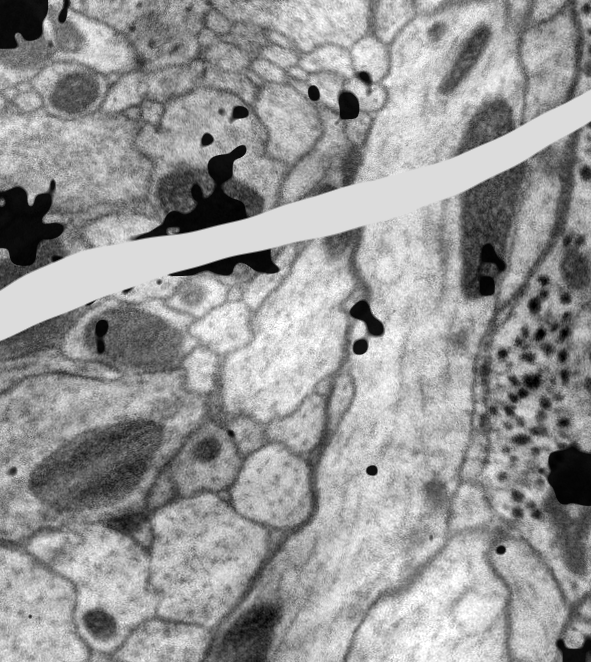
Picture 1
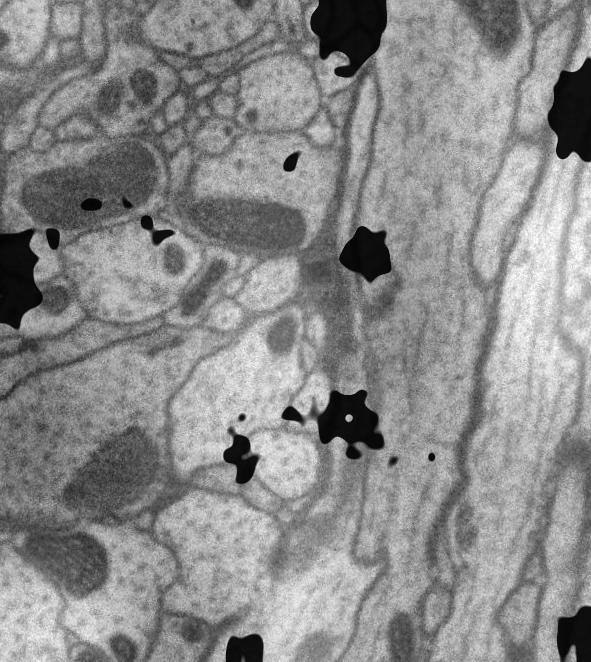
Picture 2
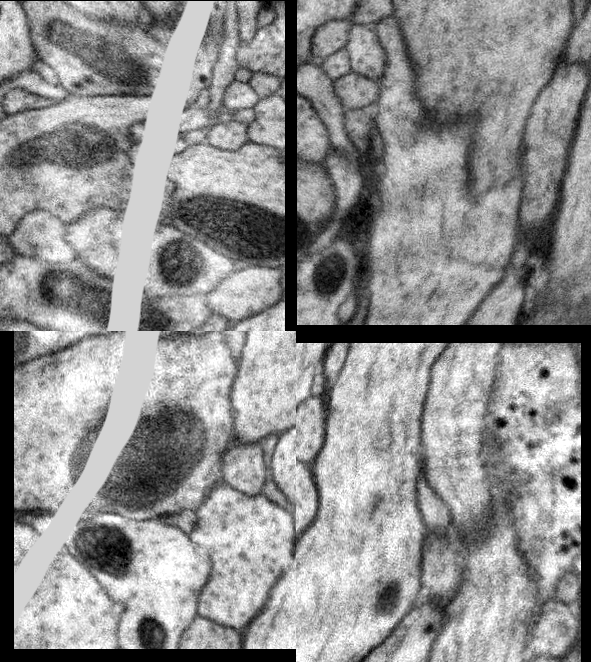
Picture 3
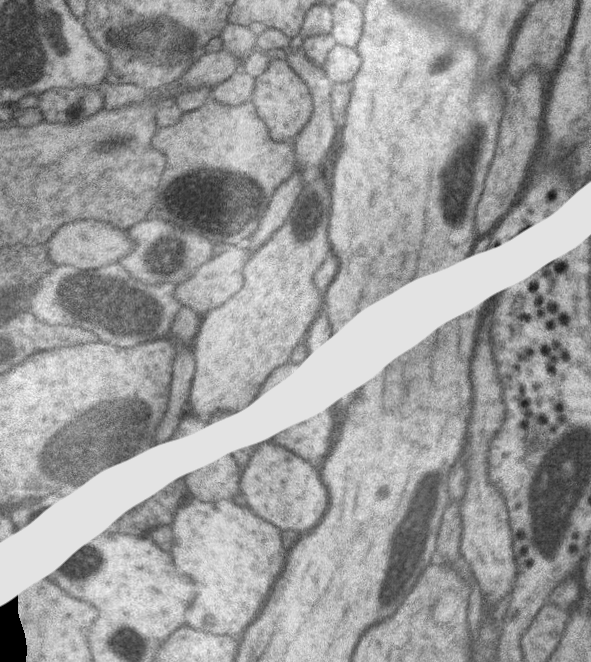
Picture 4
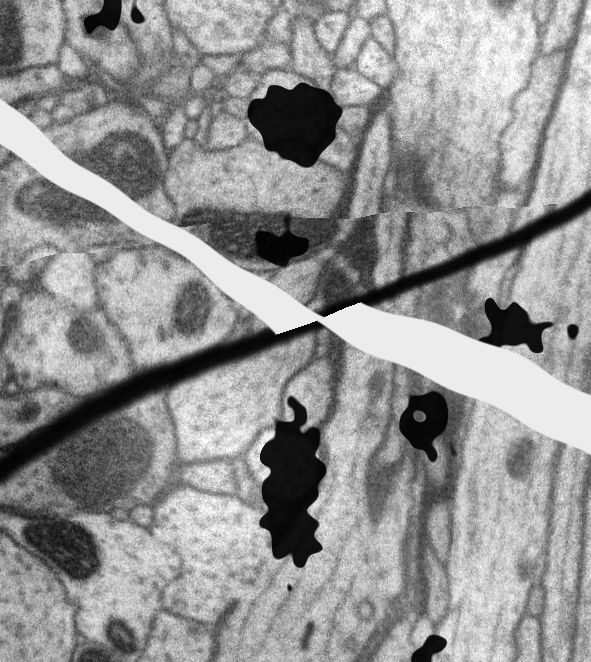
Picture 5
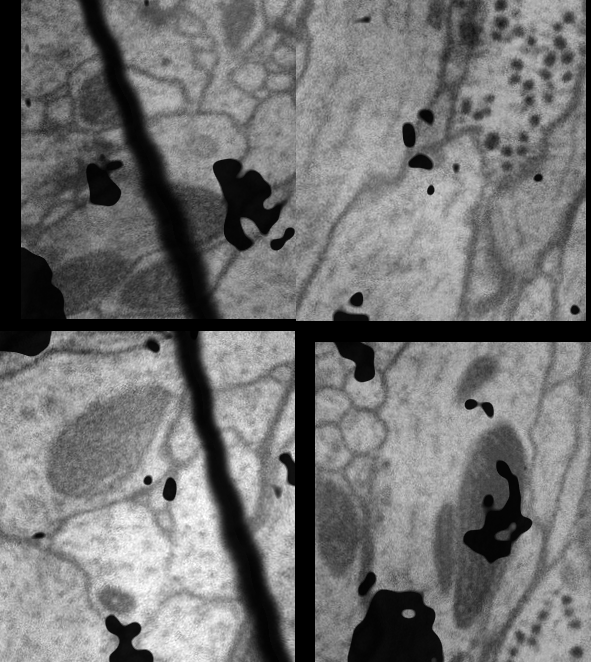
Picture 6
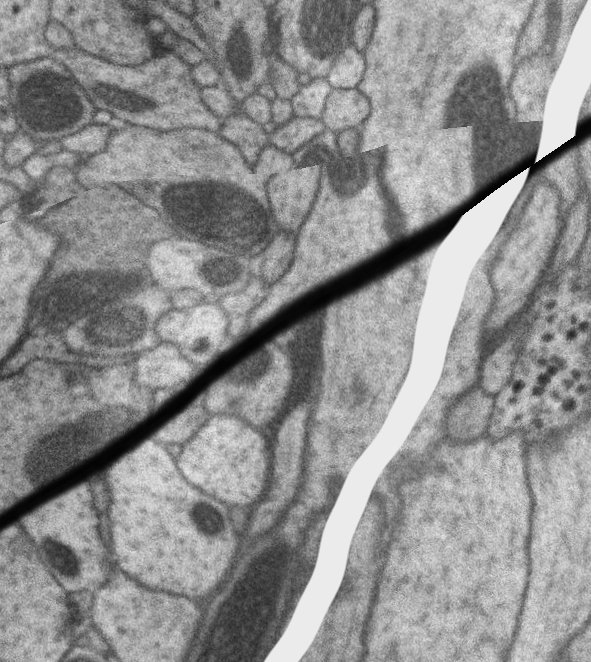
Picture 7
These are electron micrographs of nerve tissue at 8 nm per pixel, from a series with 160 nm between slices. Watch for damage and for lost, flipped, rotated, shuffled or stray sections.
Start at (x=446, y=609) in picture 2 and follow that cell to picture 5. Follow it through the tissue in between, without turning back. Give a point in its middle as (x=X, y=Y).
(x=435, y=576)

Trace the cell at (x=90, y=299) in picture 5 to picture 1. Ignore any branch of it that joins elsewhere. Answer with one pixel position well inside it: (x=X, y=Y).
(x=124, y=235)

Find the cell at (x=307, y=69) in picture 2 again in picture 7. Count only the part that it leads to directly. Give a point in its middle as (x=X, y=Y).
(x=294, y=190)

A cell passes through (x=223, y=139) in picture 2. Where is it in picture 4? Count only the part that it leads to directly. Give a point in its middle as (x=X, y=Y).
(x=238, y=89)

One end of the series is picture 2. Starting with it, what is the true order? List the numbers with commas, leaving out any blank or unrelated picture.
2, 5, 3, 4, 1, 6, 7

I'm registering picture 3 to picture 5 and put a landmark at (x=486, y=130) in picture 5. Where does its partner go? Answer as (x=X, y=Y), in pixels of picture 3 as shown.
(x=507, y=130)

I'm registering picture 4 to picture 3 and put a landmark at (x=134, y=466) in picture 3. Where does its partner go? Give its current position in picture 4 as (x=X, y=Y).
(x=90, y=453)

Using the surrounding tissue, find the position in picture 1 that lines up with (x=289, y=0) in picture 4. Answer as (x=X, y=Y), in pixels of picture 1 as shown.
(x=297, y=20)

